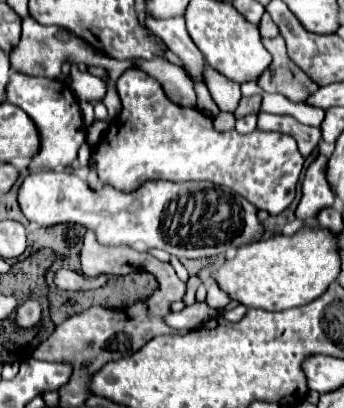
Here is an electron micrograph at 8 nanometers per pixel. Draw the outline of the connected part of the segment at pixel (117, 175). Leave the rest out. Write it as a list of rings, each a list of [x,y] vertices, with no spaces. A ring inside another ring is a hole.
[[[126,70],[120,76],[116,88],[122,100],[122,112],[112,120],[106,136],[102,138],[102,144],[92,154],[100,182],[112,184],[122,192],[130,192],[146,180],[210,180],[218,186],[232,188],[236,194],[242,194],[246,200],[250,200],[258,210],[268,210],[270,214],[280,214],[294,200],[304,158],[300,156],[300,150],[296,148],[296,140],[292,140],[292,136],[260,130],[238,134],[236,128],[218,132],[214,128],[214,120],[208,114],[200,112],[198,108],[174,104],[160,88],[160,82],[142,70]]]

